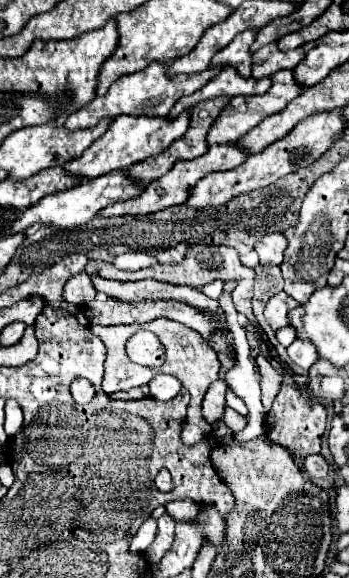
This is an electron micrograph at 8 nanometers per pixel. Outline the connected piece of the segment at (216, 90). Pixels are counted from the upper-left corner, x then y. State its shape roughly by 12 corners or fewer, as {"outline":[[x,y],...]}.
{"outline":[[225,67],[193,95],[181,97],[169,119],[215,97],[253,95],[255,81]]}

